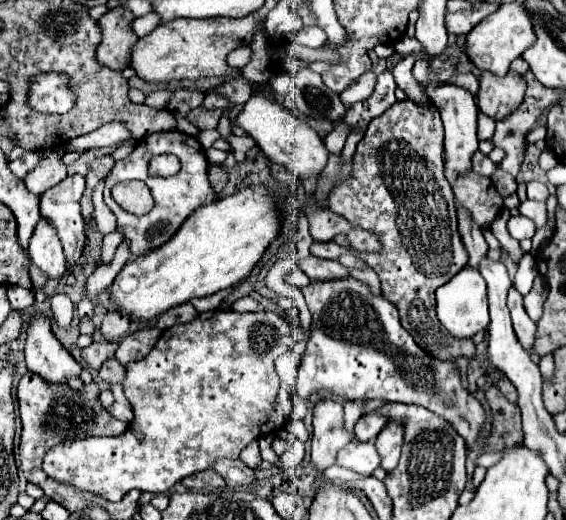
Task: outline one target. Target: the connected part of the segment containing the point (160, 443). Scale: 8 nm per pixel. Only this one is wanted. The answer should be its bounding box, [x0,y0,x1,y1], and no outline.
[44,310,298,502]

